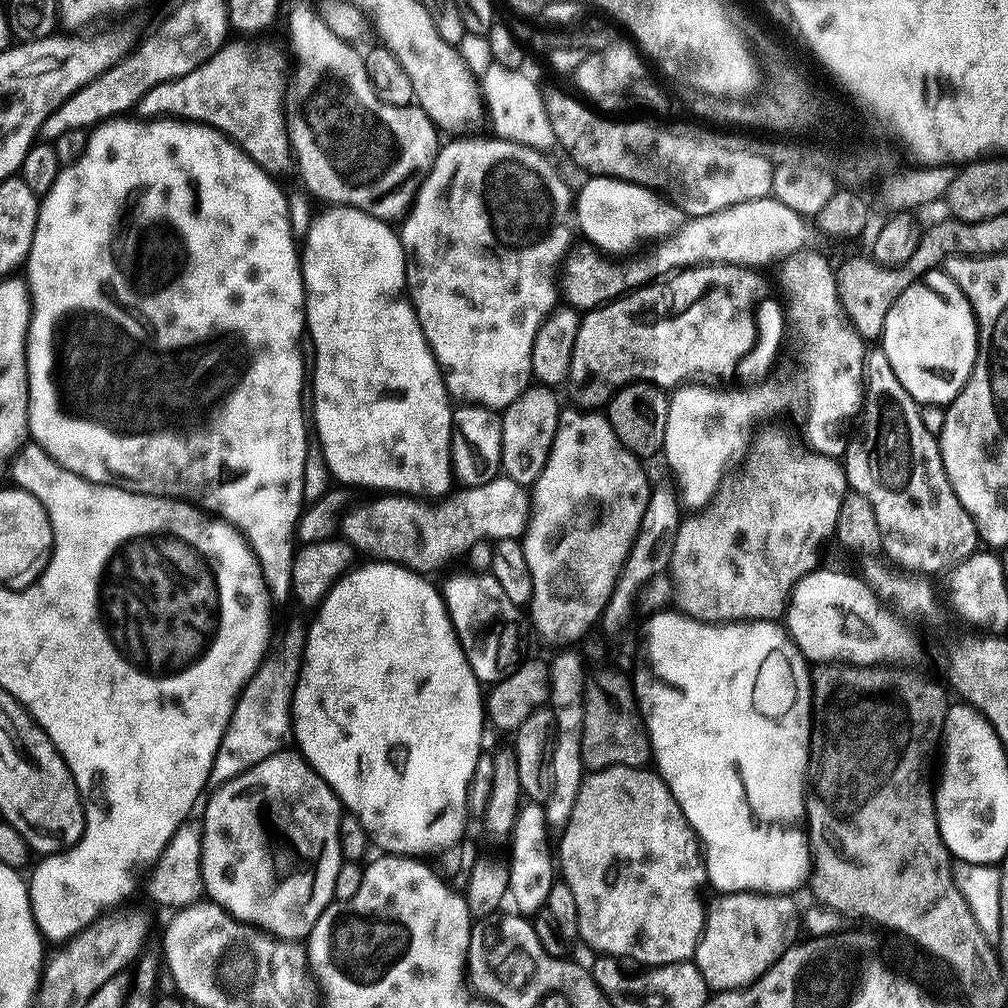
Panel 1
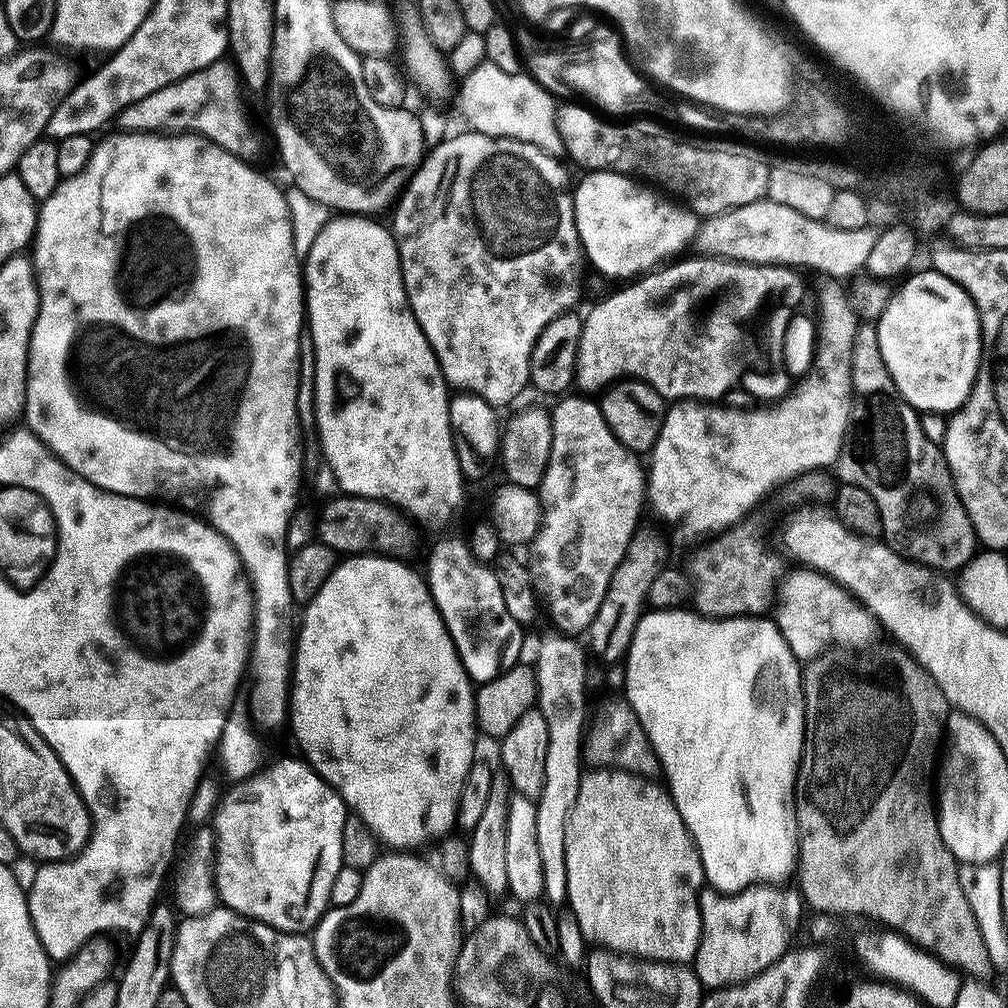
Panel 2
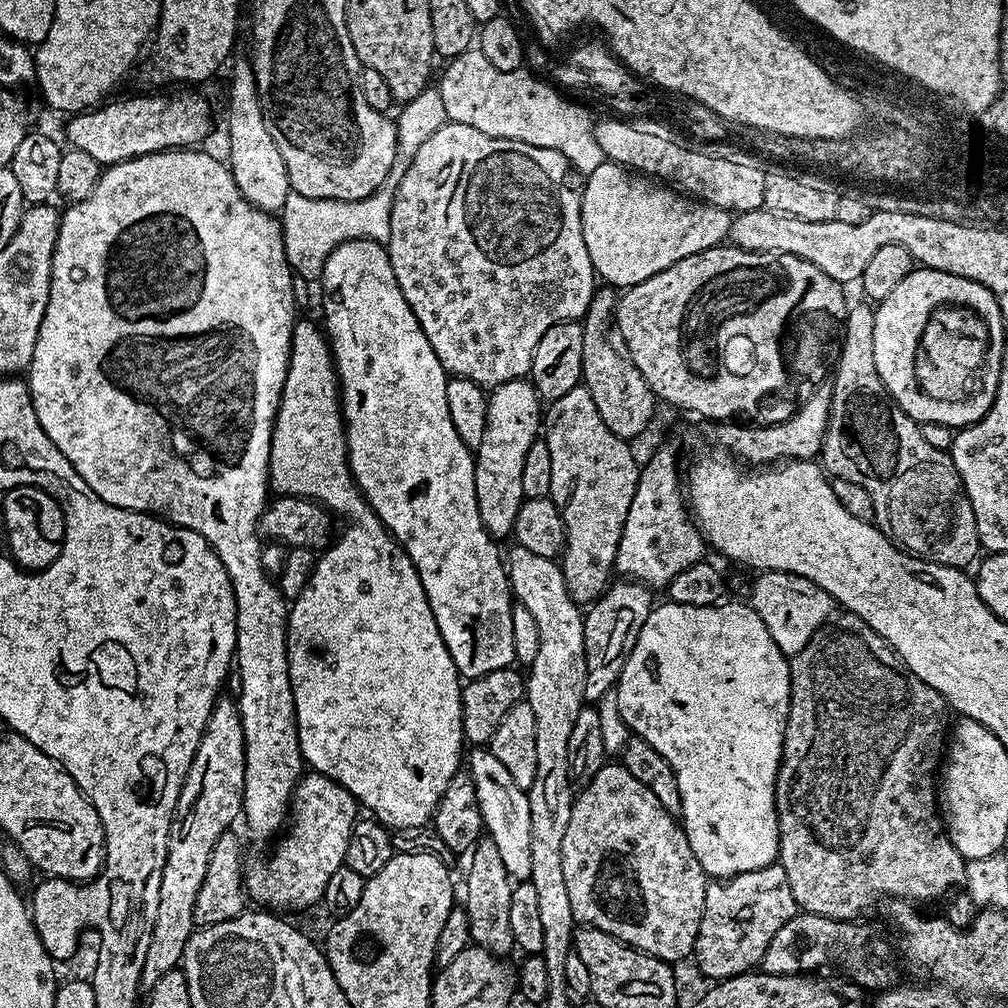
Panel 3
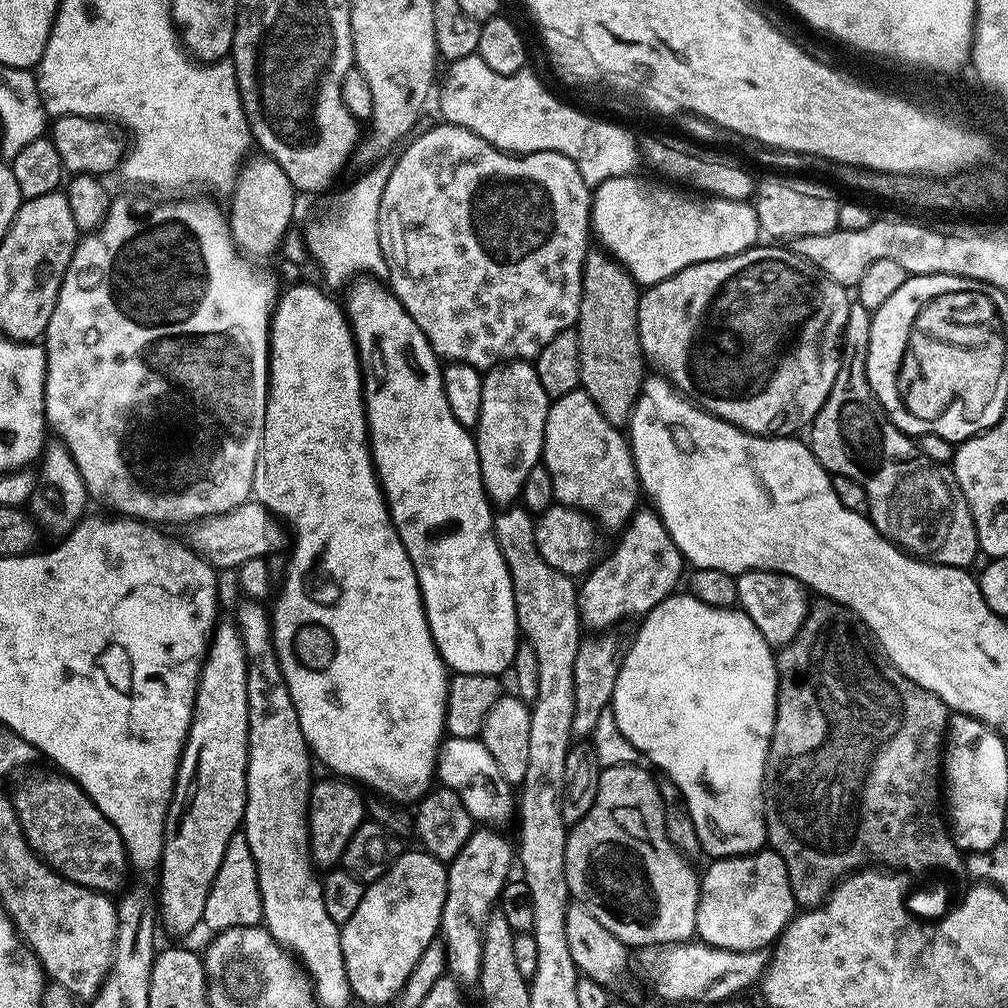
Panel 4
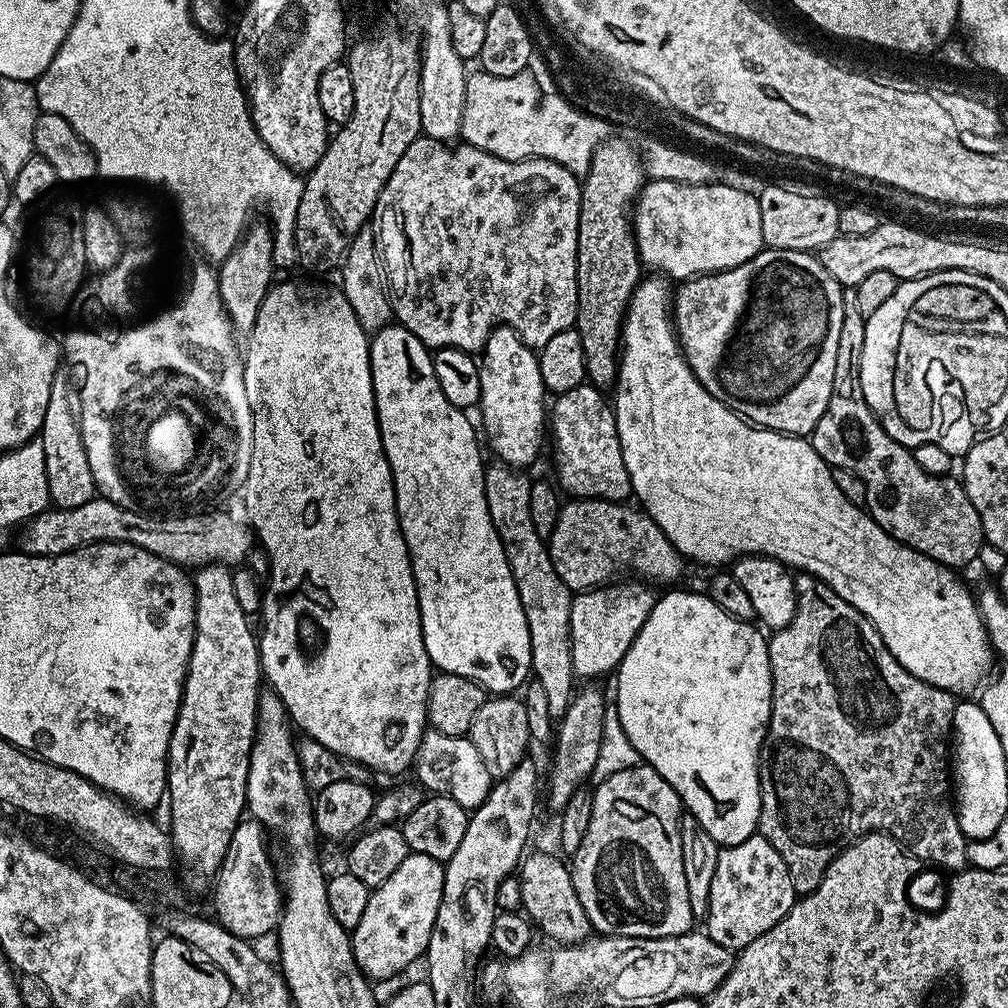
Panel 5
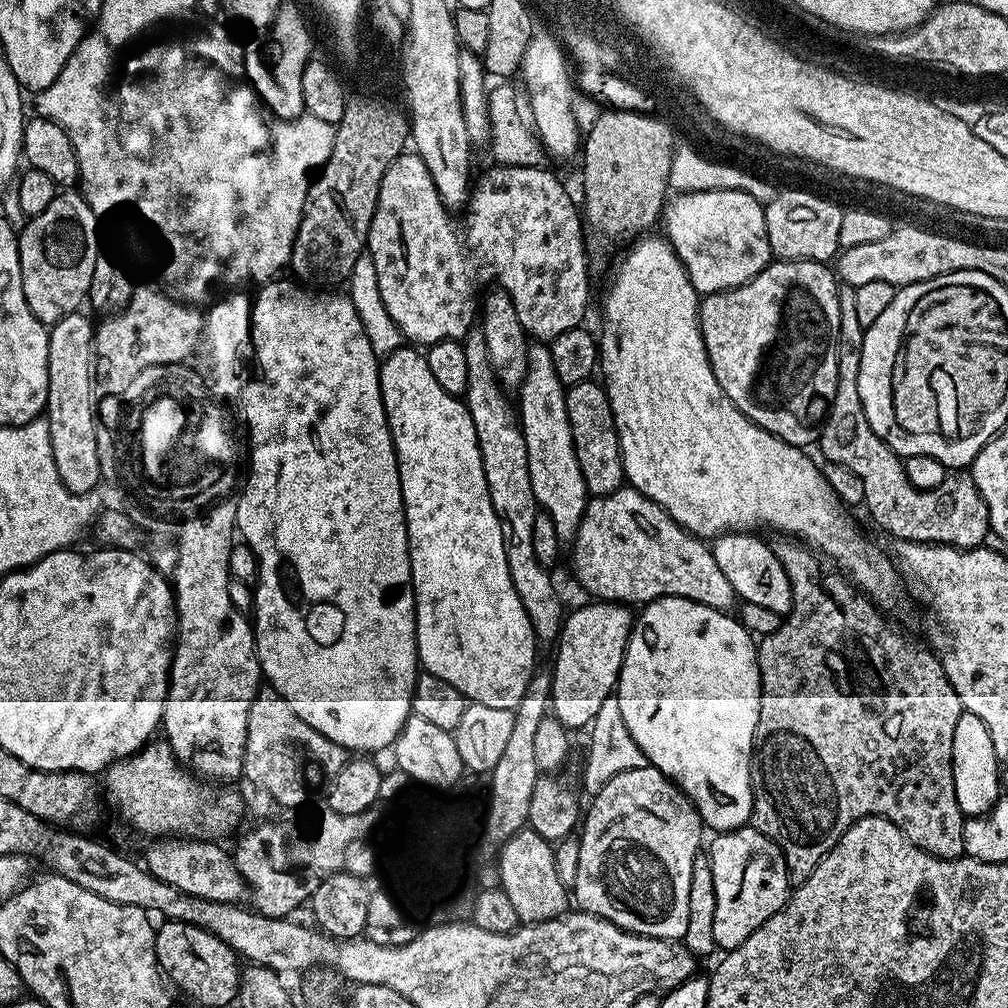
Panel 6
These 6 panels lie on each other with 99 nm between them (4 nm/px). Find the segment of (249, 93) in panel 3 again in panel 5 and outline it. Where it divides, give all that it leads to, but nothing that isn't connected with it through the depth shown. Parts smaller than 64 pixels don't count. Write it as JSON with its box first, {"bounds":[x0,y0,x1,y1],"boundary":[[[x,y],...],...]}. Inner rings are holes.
{"bounds":[218,223,274,334],"boundary":[[[267,223],[256,224],[245,231],[240,237],[236,249],[218,268],[218,279],[220,282],[220,297],[224,303],[224,309],[232,319],[232,327],[237,333],[247,334],[251,332],[254,322],[258,318],[258,310],[266,298],[268,289],[274,283],[274,261],[272,249],[274,247],[274,233]]]}

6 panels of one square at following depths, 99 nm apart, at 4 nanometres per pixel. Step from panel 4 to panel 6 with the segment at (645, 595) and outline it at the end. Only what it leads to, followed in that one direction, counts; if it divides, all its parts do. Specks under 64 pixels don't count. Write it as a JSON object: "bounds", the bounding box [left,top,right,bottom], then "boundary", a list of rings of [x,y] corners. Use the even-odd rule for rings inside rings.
{"bounds":[550,602,634,730],"boundary":[[[588,602],[581,608],[576,608],[567,613],[563,624],[560,626],[560,635],[556,648],[556,668],[552,673],[552,698],[550,701],[551,715],[562,722],[562,726],[569,730],[575,728],[587,729],[592,719],[598,714],[602,702],[613,696],[616,685],[620,683],[620,671],[624,655],[628,649],[628,639],[632,633],[634,612],[631,607],[615,602]]]}

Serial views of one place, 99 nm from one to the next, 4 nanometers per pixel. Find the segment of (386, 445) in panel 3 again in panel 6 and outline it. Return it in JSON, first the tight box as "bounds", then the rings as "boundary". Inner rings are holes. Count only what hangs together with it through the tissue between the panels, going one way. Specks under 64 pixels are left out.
{"bounds":[380,346,538,710],"boundary":[[[402,346],[383,357],[380,364],[380,393],[386,410],[388,428],[392,432],[400,485],[402,486],[402,502],[404,503],[404,517],[408,531],[408,553],[410,554],[410,570],[412,571],[412,592],[416,596],[416,655],[419,663],[422,665],[423,671],[442,678],[442,682],[450,682],[450,686],[454,686],[454,690],[461,692],[471,703],[515,710],[522,694],[526,694],[526,686],[530,682],[533,672],[537,671],[536,647],[538,647],[538,641],[530,618],[522,606],[522,598],[518,598],[518,590],[514,590],[514,582],[510,578],[510,566],[506,562],[506,546],[502,538],[502,526],[498,522],[498,514],[494,514],[494,506],[490,502],[490,490],[486,486],[486,474],[482,470],[482,454],[478,446],[478,434],[474,430],[474,422],[471,414],[468,413],[467,403],[463,399],[450,395],[446,390],[442,390],[442,386],[438,386],[438,378],[434,378],[434,374],[430,374],[427,355],[412,346]]]}

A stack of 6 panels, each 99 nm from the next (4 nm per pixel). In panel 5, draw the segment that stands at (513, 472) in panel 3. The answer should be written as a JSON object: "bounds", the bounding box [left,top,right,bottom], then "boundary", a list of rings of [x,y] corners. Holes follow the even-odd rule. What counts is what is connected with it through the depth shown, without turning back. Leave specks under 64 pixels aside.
{"bounds":[478,325,548,470],"boundary":[[[500,325],[487,339],[479,365],[478,410],[482,412],[483,433],[485,430],[495,457],[501,463],[517,470],[527,469],[542,448],[548,420],[548,391],[542,382],[539,355],[522,342],[512,327]]]}

